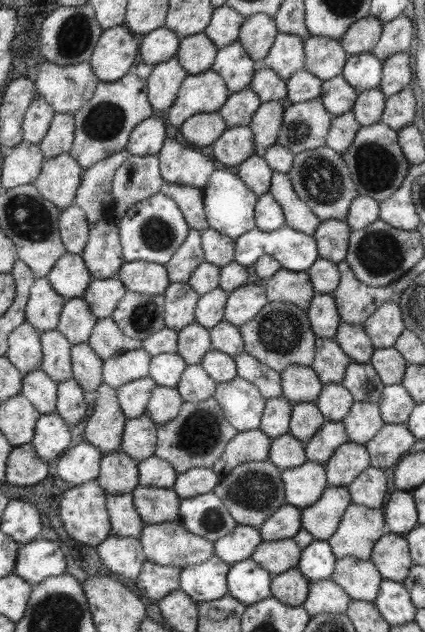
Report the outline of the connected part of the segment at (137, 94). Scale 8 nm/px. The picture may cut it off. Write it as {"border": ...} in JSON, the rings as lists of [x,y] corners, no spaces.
{"border":[[[133,72],[126,74],[118,81],[100,81],[91,101],[78,113],[75,113],[75,143],[70,153],[75,156],[85,170],[104,161],[120,150],[126,149],[135,127],[145,119],[159,115],[150,103],[148,86],[147,79],[141,79]]]}

